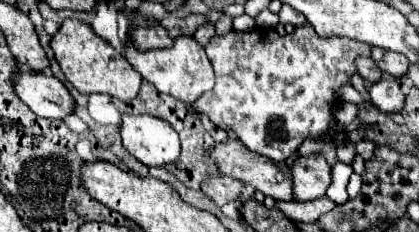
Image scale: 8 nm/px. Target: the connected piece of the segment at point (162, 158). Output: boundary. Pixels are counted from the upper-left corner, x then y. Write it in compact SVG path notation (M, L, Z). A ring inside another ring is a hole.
M121 116L123 146L145 166L165 166L179 156L179 136L167 122L151 116Z

